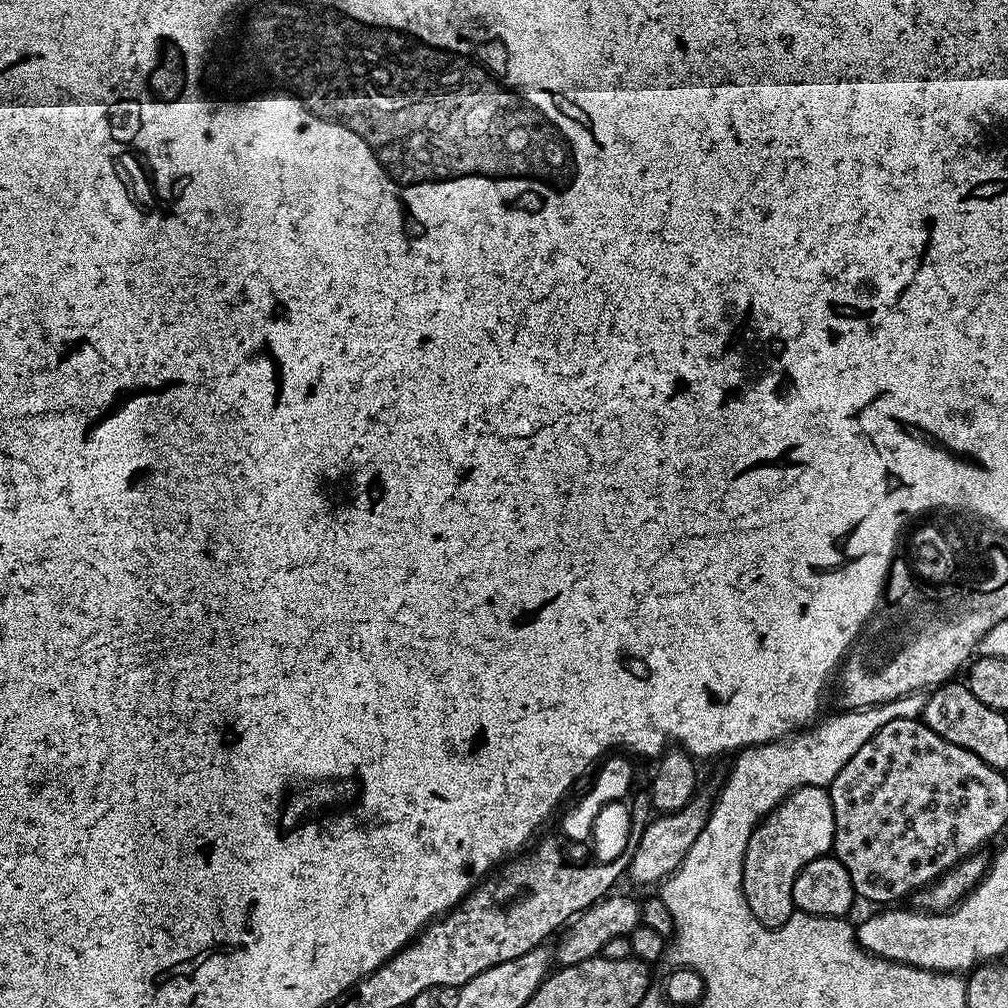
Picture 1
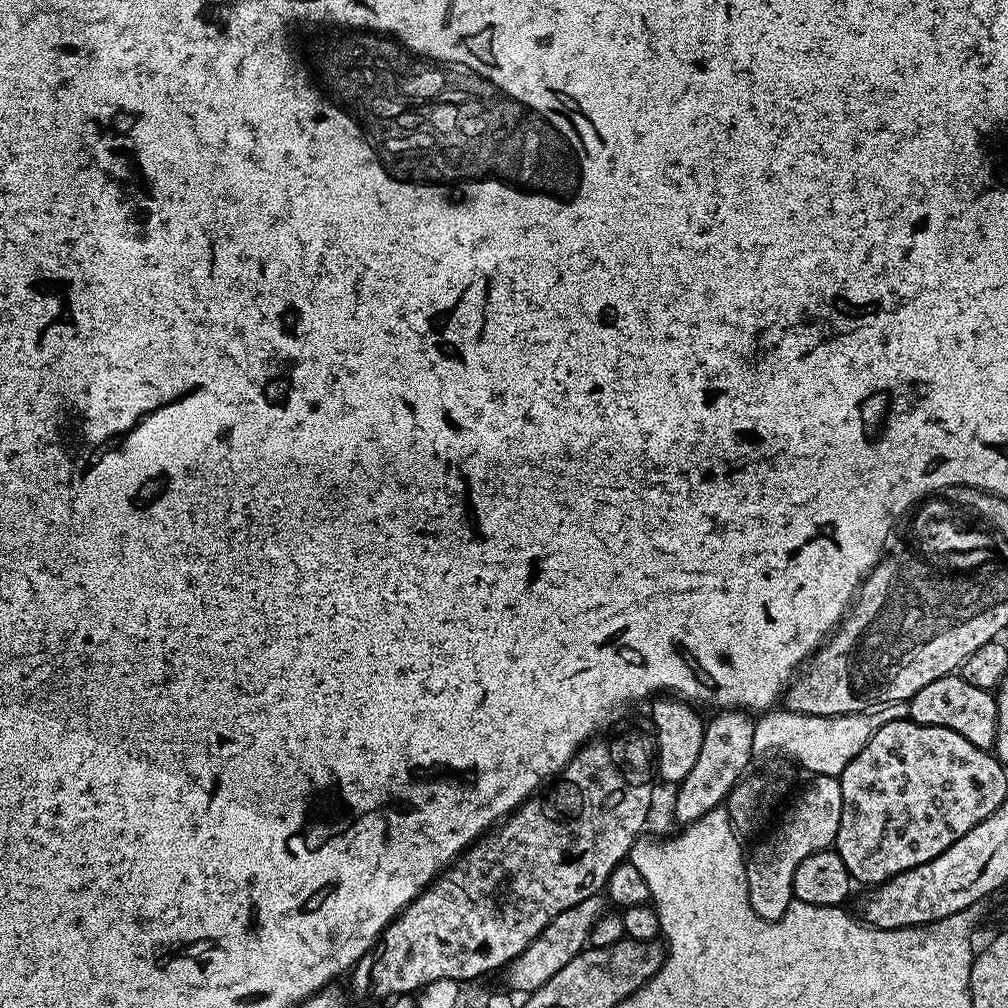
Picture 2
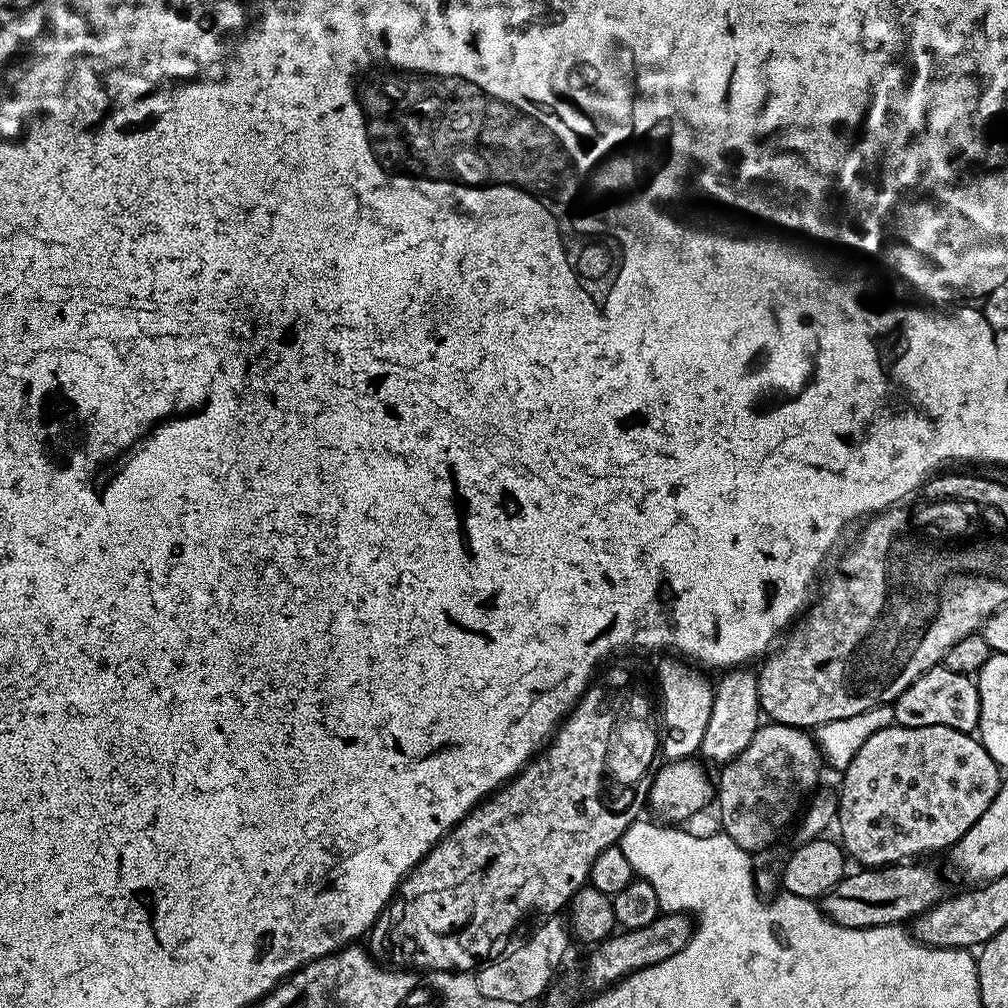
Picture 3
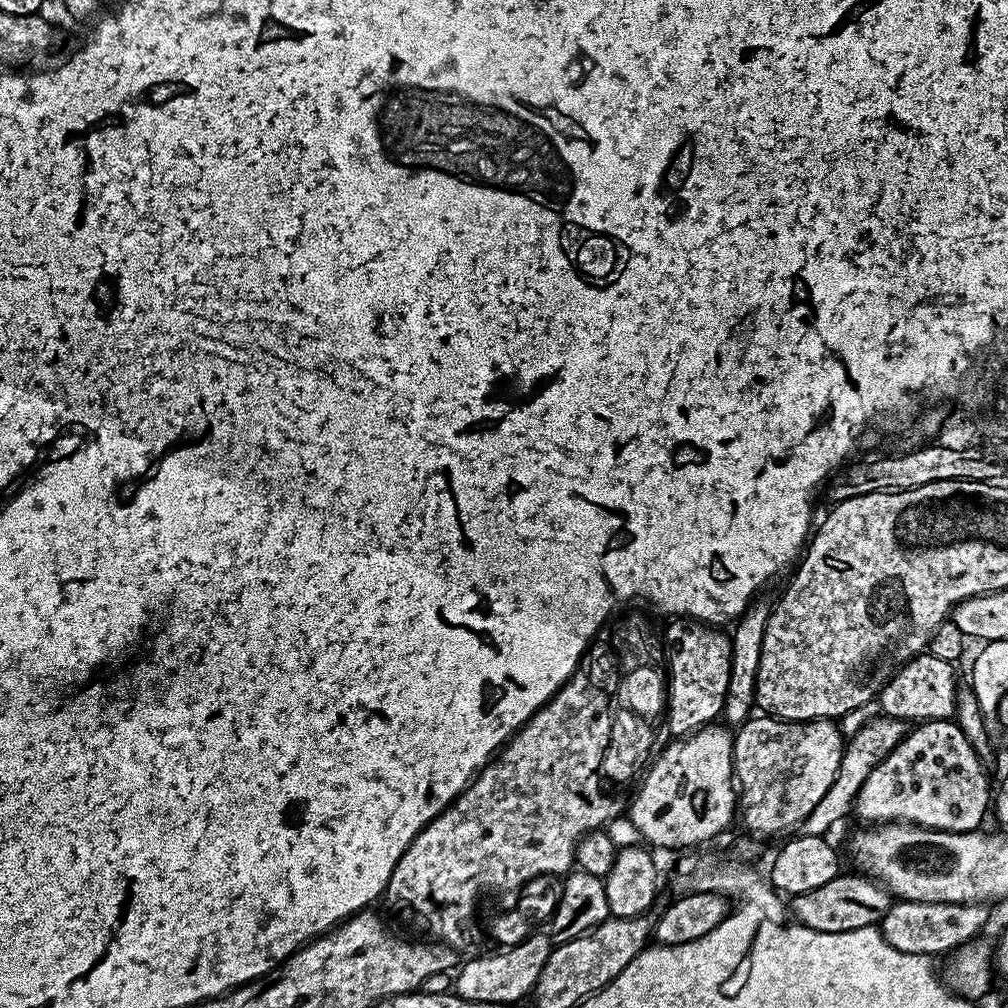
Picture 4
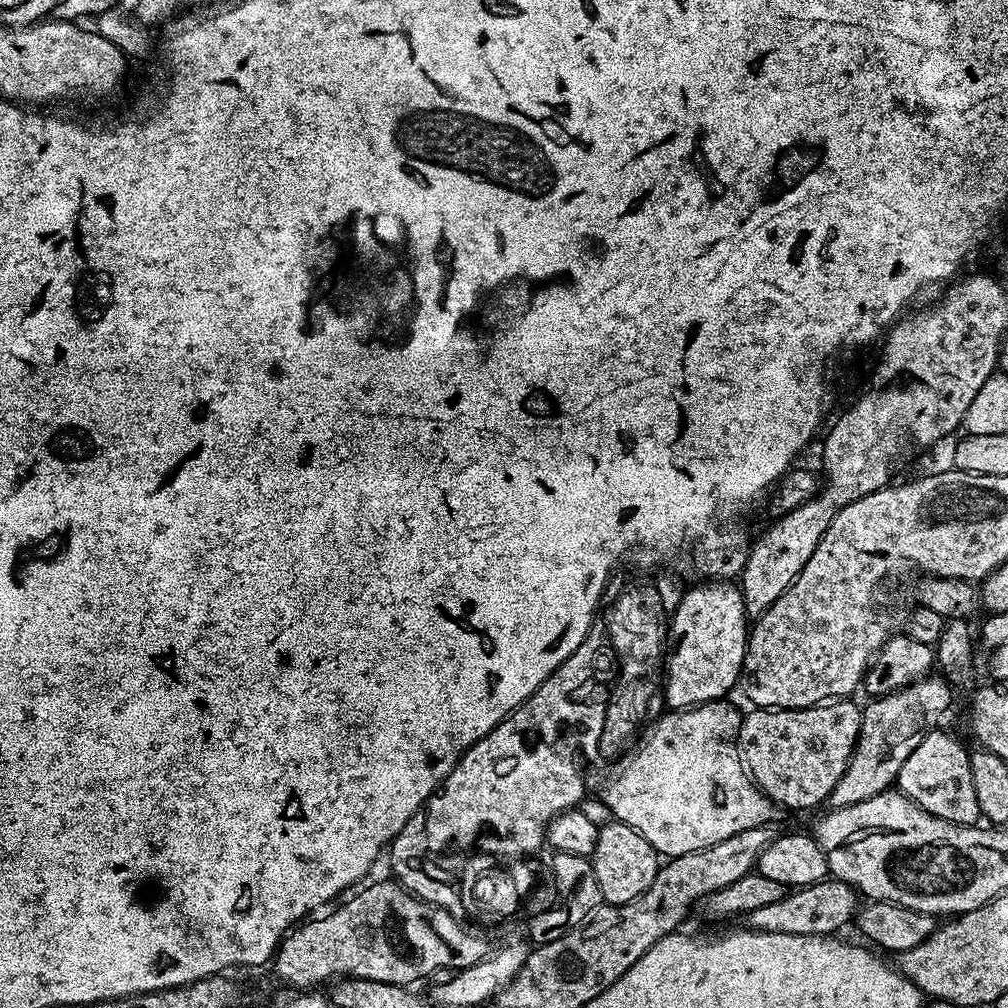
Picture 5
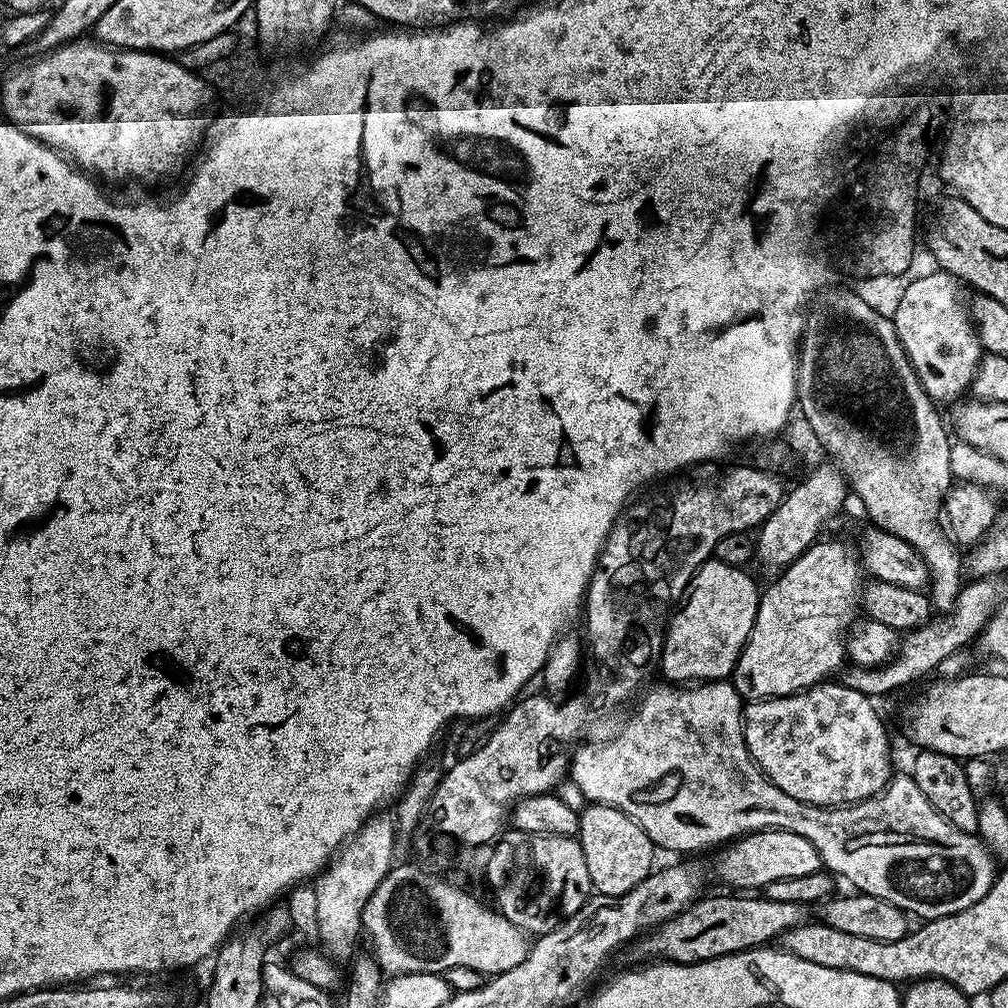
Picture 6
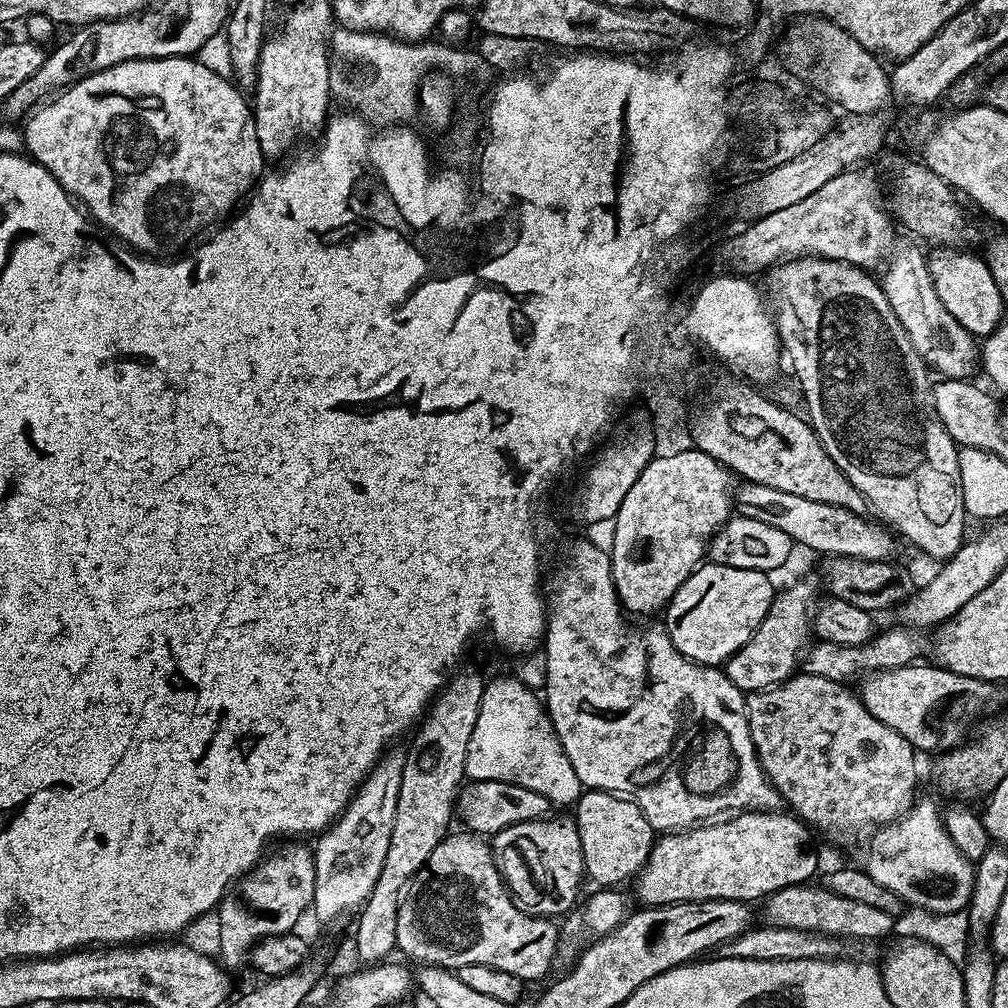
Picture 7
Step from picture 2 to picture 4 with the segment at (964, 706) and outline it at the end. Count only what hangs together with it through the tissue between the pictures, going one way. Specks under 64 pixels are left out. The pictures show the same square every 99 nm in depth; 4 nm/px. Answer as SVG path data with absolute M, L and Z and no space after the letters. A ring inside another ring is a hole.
M921 654L900 665L884 683L878 703L885 716L905 722L952 720L956 715L956 672L951 663L931 654Z

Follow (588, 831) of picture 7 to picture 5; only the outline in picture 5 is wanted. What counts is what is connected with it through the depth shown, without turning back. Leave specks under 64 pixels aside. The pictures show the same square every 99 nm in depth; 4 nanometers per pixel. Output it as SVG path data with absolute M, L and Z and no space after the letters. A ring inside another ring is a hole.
M615 818L609 819L607 824L599 825L597 844L590 859L594 878L598 878L600 895L606 904L622 904L638 898L651 886L662 865L658 854L650 846L650 842L642 838L642 834Z

